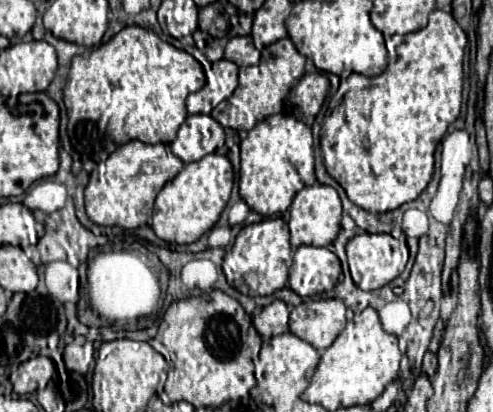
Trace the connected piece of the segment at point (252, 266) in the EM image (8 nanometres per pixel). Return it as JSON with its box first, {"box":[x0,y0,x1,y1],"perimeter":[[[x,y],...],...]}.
{"box":[222,218,293,296],"perimeter":[[[268,218],[244,226],[236,236],[232,250],[225,255],[222,270],[230,285],[246,296],[268,296],[284,288],[288,282],[288,270],[292,266],[293,249],[288,242],[288,226],[283,218]]]}

